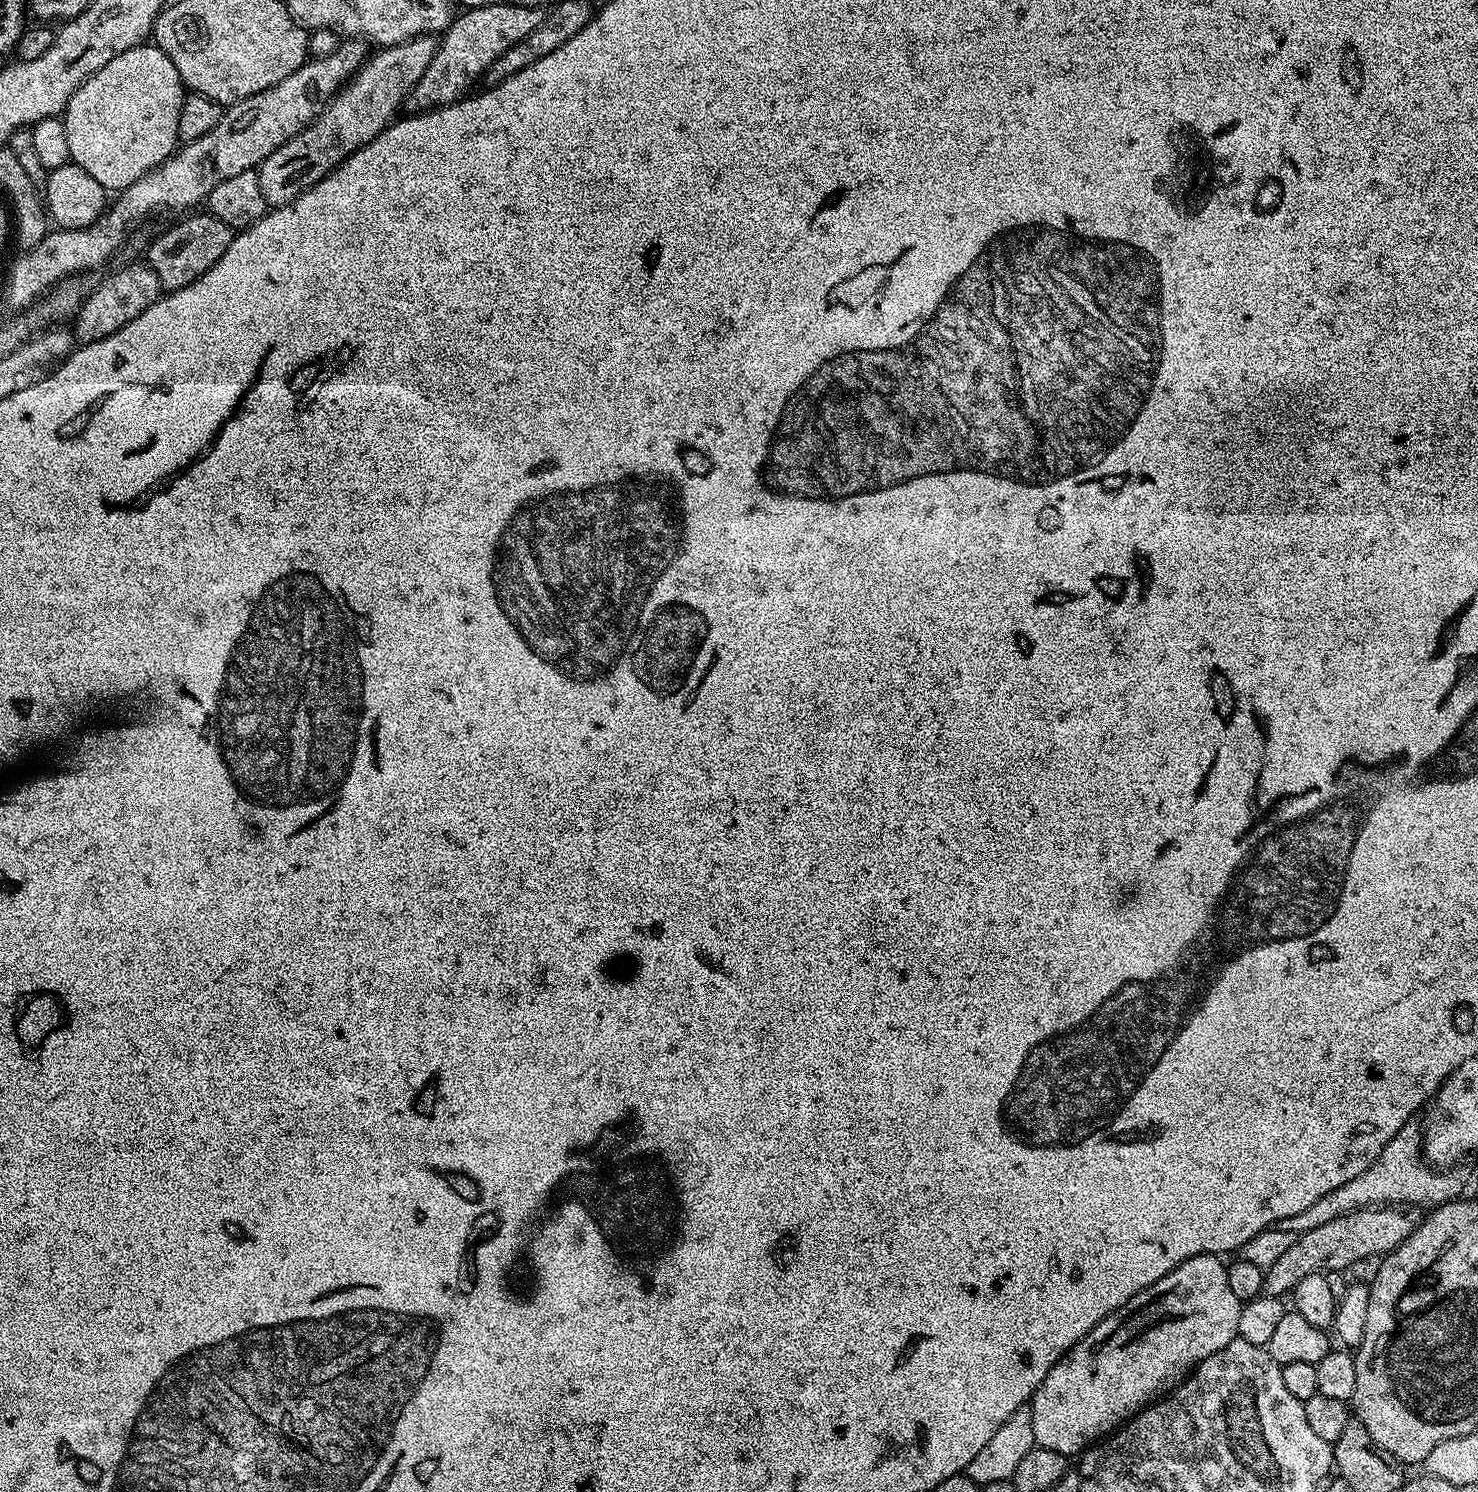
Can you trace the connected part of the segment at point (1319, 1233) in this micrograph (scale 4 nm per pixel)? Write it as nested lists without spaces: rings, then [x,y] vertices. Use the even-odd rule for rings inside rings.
[[[1361,1206],[1356,1212],[1348,1212],[1344,1216],[1334,1218],[1314,1230],[1297,1235],[1295,1242],[1290,1246],[1290,1250],[1283,1252],[1278,1257],[1278,1262],[1274,1262],[1274,1266],[1264,1269],[1263,1295],[1284,1298],[1291,1293],[1293,1288],[1296,1288],[1298,1282],[1306,1274],[1311,1272],[1333,1274],[1332,1272],[1340,1272],[1343,1268],[1358,1263],[1359,1260],[1368,1260],[1371,1256],[1376,1256],[1375,1258],[1387,1256],[1399,1244],[1406,1242],[1406,1238],[1410,1238],[1413,1230],[1420,1225],[1422,1216],[1421,1213],[1416,1212],[1419,1211],[1412,1206]]]

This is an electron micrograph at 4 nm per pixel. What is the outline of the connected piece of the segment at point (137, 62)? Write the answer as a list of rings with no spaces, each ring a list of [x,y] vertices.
[[[145,42],[118,54],[118,58],[110,58],[102,70],[86,77],[84,84],[74,90],[70,102],[64,107],[62,119],[66,126],[71,163],[82,166],[82,170],[86,170],[86,174],[90,174],[90,178],[98,181],[98,186],[109,193],[123,192],[177,151],[180,140],[178,114],[182,114],[185,95],[186,89],[178,70],[174,70],[174,62],[170,62],[155,43]]]

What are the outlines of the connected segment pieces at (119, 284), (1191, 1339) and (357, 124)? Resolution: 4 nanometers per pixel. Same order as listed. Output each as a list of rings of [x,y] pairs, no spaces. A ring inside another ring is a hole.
[[[147,263],[128,264],[117,272],[112,272],[104,281],[97,283],[84,297],[79,312],[74,317],[74,336],[80,344],[89,344],[107,336],[113,336],[126,322],[134,322],[155,300],[160,299],[162,289],[158,274]]]
[[[1219,1255],[1195,1256],[1186,1262],[1182,1262],[1177,1268],[1170,1270],[1162,1278],[1158,1278],[1158,1282],[1154,1282],[1154,1286],[1146,1286],[1146,1290],[1134,1294],[1134,1298],[1130,1298],[1130,1302],[1126,1302],[1121,1308],[1114,1310],[1106,1318],[1102,1318],[1102,1322],[1098,1322],[1098,1326],[1094,1326],[1094,1330],[1090,1330],[1090,1334],[1083,1336],[1054,1365],[1050,1370],[1050,1374],[1046,1374],[1042,1386],[1038,1386],[1038,1390],[1030,1401],[1032,1421],[1034,1422],[1034,1438],[1039,1447],[1054,1450],[1058,1454],[1069,1458],[1083,1453],[1091,1448],[1093,1444],[1103,1440],[1105,1436],[1115,1432],[1120,1425],[1127,1424],[1141,1408],[1146,1408],[1149,1404],[1155,1404],[1157,1400],[1167,1396],[1172,1389],[1178,1387],[1187,1378],[1188,1373],[1197,1364],[1201,1364],[1206,1358],[1210,1358],[1210,1354],[1218,1354],[1218,1350],[1222,1350],[1230,1341],[1237,1339],[1238,1318],[1240,1317],[1242,1301],[1234,1298],[1234,1293],[1230,1291],[1230,1282],[1226,1278],[1228,1270],[1225,1261],[1220,1260],[1223,1259]]]
[[[417,36],[400,44],[389,44],[369,55],[351,81],[345,83],[327,101],[319,118],[294,137],[287,140],[270,158],[259,166],[262,194],[270,206],[288,204],[326,178],[347,156],[366,146],[382,130],[397,119],[399,110],[411,97],[412,87],[426,74],[430,58],[434,58],[437,41],[432,36]]]

